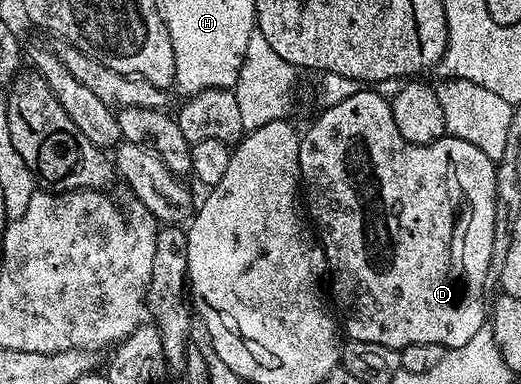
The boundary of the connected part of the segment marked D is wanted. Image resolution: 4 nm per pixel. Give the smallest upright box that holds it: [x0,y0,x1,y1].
[299,88,497,350]

